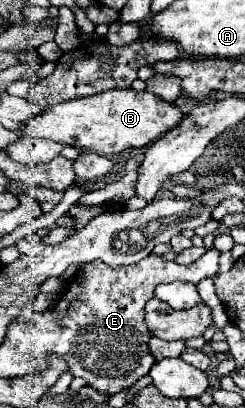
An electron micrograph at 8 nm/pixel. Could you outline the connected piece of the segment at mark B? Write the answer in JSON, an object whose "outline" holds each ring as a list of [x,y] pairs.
{"outline":[[[106,90],[100,94],[64,100],[54,104],[36,116],[32,116],[20,130],[22,138],[48,138],[58,144],[70,144],[80,150],[96,152],[102,156],[118,154],[130,148],[150,146],[154,140],[170,132],[182,120],[182,112],[174,104],[164,104],[164,100],[144,92],[128,90]]]}

